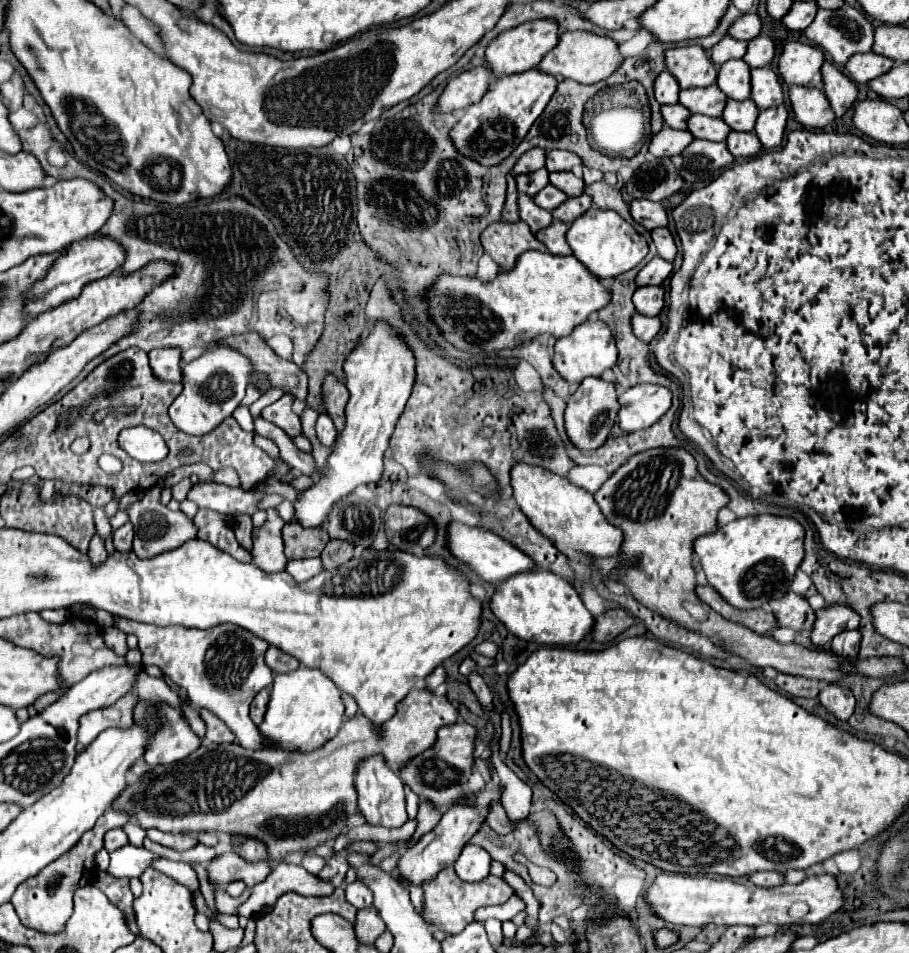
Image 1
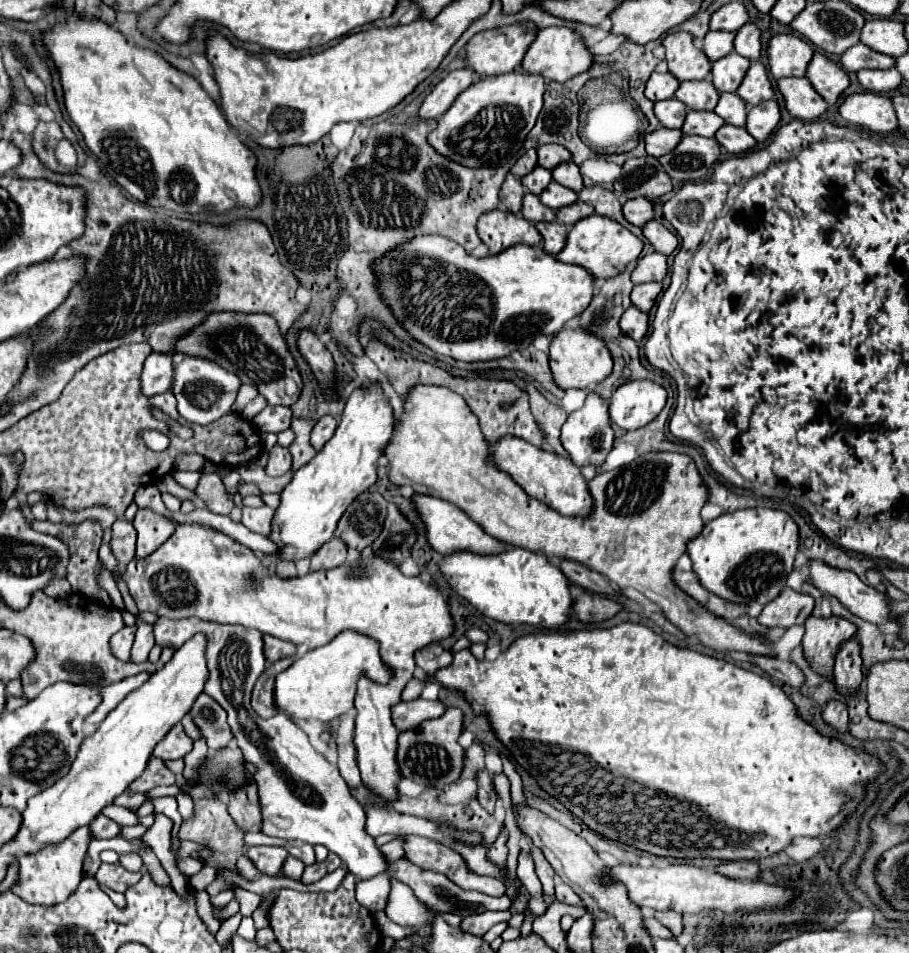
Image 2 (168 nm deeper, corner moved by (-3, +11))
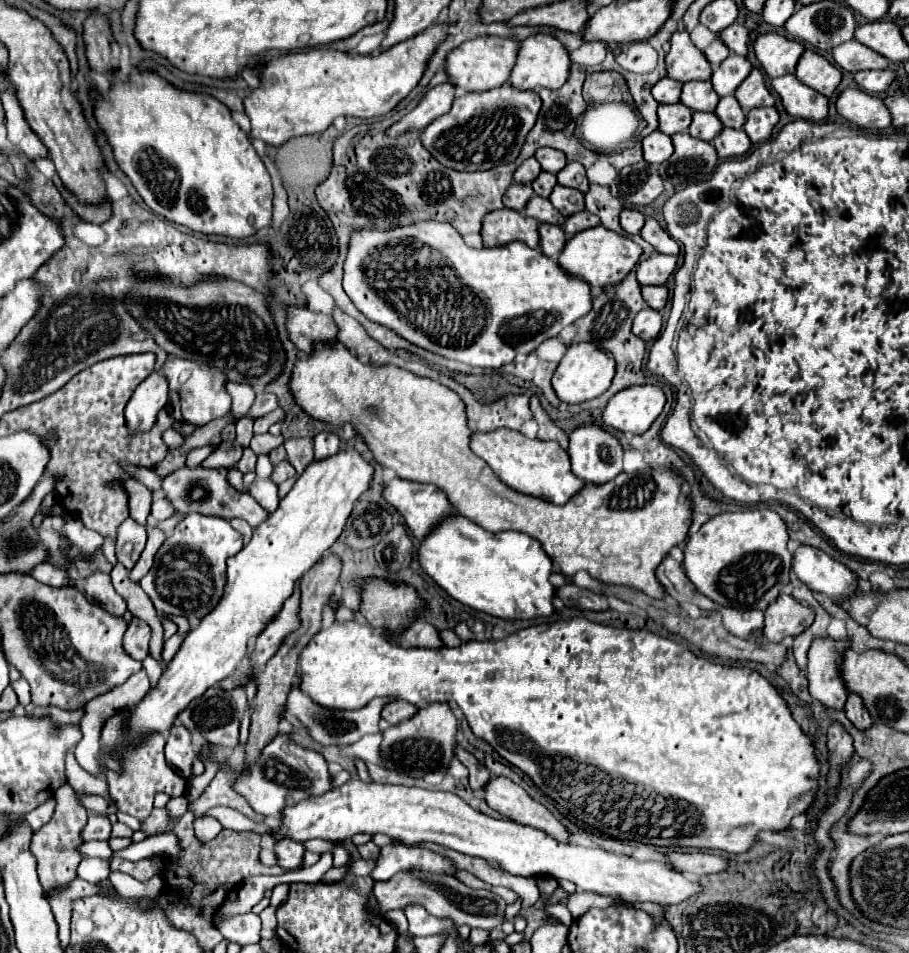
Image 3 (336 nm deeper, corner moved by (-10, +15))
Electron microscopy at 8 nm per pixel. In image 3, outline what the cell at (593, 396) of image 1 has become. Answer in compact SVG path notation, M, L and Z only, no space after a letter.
M586 424L570 434L568 456L572 472L590 484L606 484L622 472L620 442L596 424Z

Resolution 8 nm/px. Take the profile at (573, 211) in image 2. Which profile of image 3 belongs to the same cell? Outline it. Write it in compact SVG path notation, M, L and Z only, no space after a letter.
M582 210L582 212L572 214L570 218L566 218L566 222L564 222L564 234L566 234L566 238L572 238L574 234L578 234L582 230L588 230L588 228L594 228L598 224L600 224L598 216L588 214L586 210Z

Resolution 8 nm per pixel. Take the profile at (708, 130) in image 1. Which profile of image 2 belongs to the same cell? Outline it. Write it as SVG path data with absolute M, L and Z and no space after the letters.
M687 112L685 124L683 124L683 134L701 134L701 136L715 136L715 132L723 126L723 118L717 116L715 112Z

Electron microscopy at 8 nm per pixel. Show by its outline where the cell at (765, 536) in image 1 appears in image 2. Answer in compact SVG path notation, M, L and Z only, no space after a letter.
M745 508L727 512L705 524L703 532L689 540L687 552L693 560L701 584L735 604L761 602L767 604L783 588L793 570L793 560L799 548L799 528L795 520L773 508Z

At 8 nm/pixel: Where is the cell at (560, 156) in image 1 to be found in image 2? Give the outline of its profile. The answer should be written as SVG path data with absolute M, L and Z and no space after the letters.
M545 144L545 146L537 148L537 156L539 156L539 166L549 168L549 170L571 160L571 154L567 152L567 148L557 146L557 144Z

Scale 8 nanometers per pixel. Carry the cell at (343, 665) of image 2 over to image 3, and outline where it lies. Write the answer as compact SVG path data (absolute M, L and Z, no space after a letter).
M568 618L568 620L558 620L558 622L552 622L552 624L540 624L540 626L532 626L532 628L524 628L524 630L518 630L514 634L508 634L506 638L502 640L484 640L484 642L476 642L476 640L470 640L470 642L464 642L456 648L402 648L398 644L392 644L384 634L380 634L376 628L368 626L366 622L358 622L358 620L334 620L330 628L322 628L308 644L306 648L302 650L300 654L300 666L302 666L302 688L308 696L312 696L312 700L316 700L316 704L320 706L326 706L326 708L336 708L336 710L356 710L356 708L362 708L364 704L368 704L372 698L394 698L394 700L406 700L418 708L430 704L430 702L450 702L454 700L456 706L462 710L462 714L466 716L468 724L470 724L470 730L474 732L474 736L482 738L484 742L488 742L504 760L508 760L510 764L518 766L524 774L528 774L532 778L532 782L546 794L550 796L552 800L556 800L562 808L566 808L572 816L576 816L578 820L582 820L584 824L596 828L598 832L602 832L604 836L610 836L610 838L616 838L616 840L622 840L622 842L640 842L640 844L650 844L650 846L658 846L658 848L716 848L716 850L724 850L724 852L730 852L730 854L740 854L740 852L746 852L754 840L756 840L756 834L758 830L784 830L790 826L790 820L792 816L796 814L804 814L806 808L810 806L810 802L814 800L814 794L816 794L816 788L818 788L818 772L820 772L820 766L818 766L818 760L814 756L814 746L812 746L812 740L800 730L800 726L794 722L786 702L780 698L780 694L776 692L776 688L766 680L762 678L758 672L750 670L750 668L730 668L730 666L722 666L722 664L716 664L704 656L694 656L686 646L680 646L676 644L674 640L668 640L668 638L662 638L662 636L656 636L648 630L628 630L628 628L612 628L612 626L602 626L602 624L596 624L596 622L590 622L586 618Z

